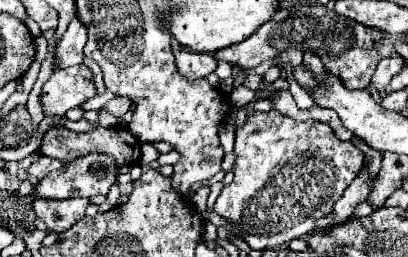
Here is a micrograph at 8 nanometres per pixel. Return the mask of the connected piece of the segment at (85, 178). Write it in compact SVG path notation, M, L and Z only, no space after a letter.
M87 154L77 158L77 162L63 164L59 170L53 170L47 174L39 186L35 196L37 198L77 198L77 196L95 196L95 194L107 194L109 188L117 182L117 168L115 158L109 156L109 168L97 168L95 160L97 156L107 154Z

